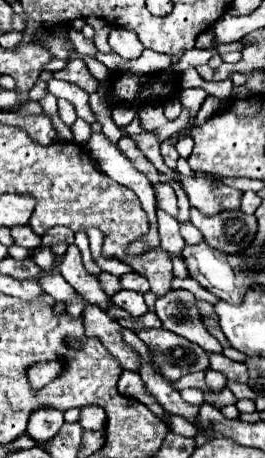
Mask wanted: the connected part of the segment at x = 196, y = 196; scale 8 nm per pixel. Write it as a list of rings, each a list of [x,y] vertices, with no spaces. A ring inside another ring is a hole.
[[[177,172],[177,178],[181,182],[181,188],[189,196],[191,206],[199,208],[203,214],[217,214],[221,210],[231,210],[239,208],[241,204],[241,190],[235,190],[227,186],[221,178],[207,174],[207,172],[197,172],[193,176],[183,176]]]

